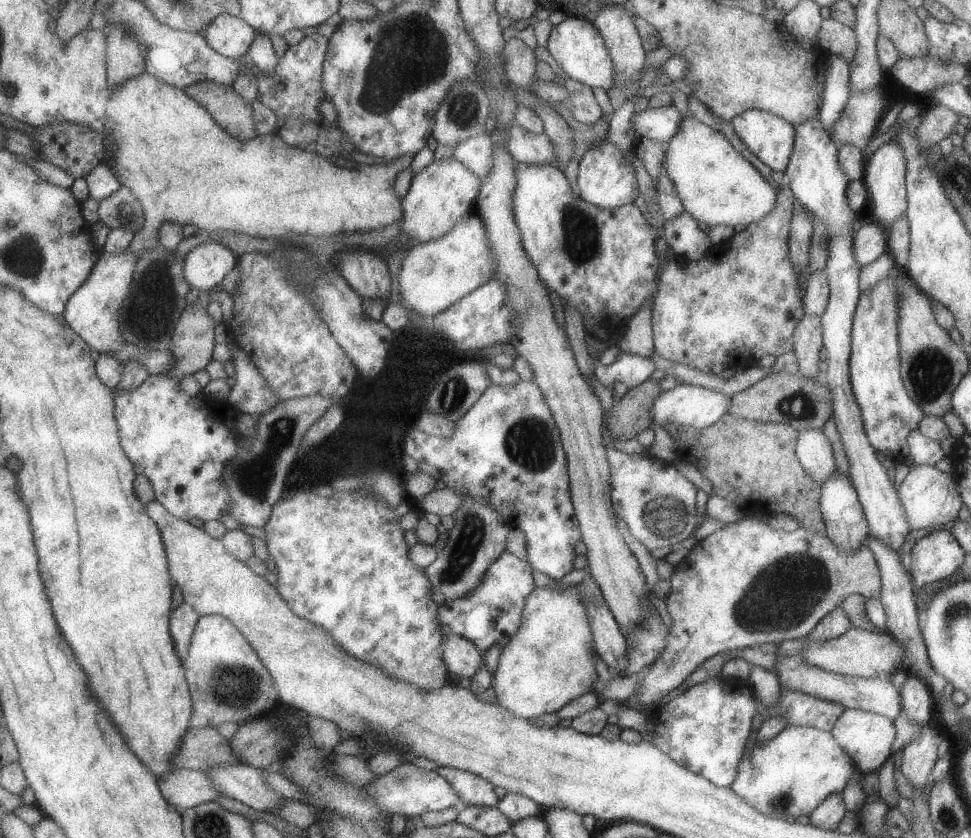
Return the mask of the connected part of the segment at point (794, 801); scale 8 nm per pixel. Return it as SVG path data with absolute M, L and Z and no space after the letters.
M788 725L780 734L773 736L765 743L758 745L757 742L752 750L748 747L743 750L736 778L729 787L752 808L767 817L786 819L792 816L796 819L798 816L810 816L811 812L825 798L828 798L830 793L842 793L846 782L853 775L862 776L852 759L837 743L831 731L806 725Z

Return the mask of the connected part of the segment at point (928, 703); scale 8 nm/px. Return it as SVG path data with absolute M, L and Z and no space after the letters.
M908 674L907 679L902 687L901 705L903 711L917 723L927 724L928 720L932 718L932 708L937 706L935 696L929 689L929 686L918 676L914 674Z

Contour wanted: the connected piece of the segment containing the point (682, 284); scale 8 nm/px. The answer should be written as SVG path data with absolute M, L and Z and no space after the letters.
M788 184L783 185L777 192L777 201L774 203L774 208L760 220L751 222L745 229L737 229L732 236L732 240L730 240L730 246L726 248L726 254L720 256L720 258L713 258L712 255L708 254L699 261L692 261L676 254L673 255L664 271L661 272L658 279L657 293L653 300L653 343L656 354L672 362L710 373L713 372L713 363L722 367L732 367L736 364L736 360L740 360L740 356L744 356L744 360L760 360L761 356L768 356L768 354L779 357L781 354L794 351L793 334L801 318L806 314L797 274L789 259L789 232L794 202L796 202L796 198L792 189Z

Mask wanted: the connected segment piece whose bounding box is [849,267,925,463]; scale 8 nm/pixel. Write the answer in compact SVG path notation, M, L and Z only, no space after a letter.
M894 267L888 277L860 295L851 330L849 375L863 427L872 446L878 453L889 453L896 463L907 463L911 458L907 436L919 428L925 412L910 398L901 377L899 308L895 286L898 275L908 277L906 271Z

